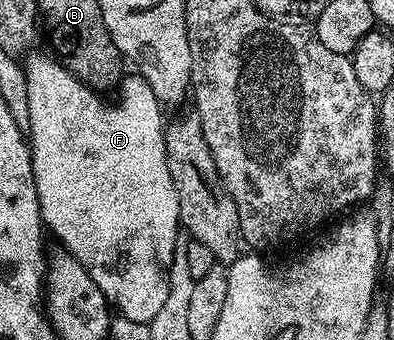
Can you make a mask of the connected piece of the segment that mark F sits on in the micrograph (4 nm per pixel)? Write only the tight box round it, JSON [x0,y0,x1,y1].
[25,54,181,324]

